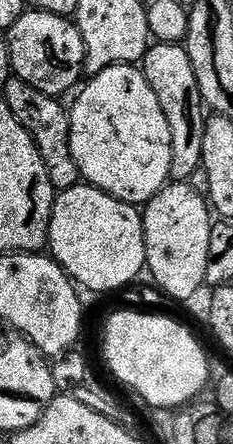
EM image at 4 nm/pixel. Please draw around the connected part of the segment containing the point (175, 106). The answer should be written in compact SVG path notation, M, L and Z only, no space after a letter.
M158 42L147 50L146 57L140 63L140 69L145 74L148 84L152 84L152 92L156 92L156 100L160 100L164 116L168 116L168 128L172 128L171 179L189 183L192 172L203 169L203 141L208 119L200 96L200 88L196 84L196 72L192 68L192 60L185 45L177 42Z

